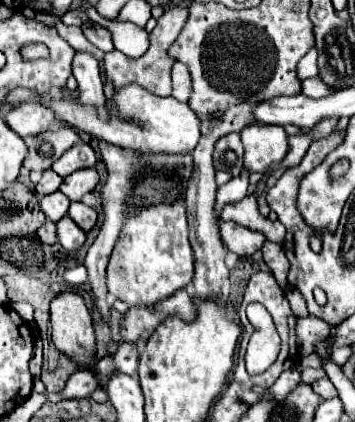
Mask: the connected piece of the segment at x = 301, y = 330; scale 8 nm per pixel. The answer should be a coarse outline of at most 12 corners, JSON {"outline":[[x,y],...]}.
{"outline":[[317,317],[297,319],[297,347],[302,356],[313,353],[331,327]]}

